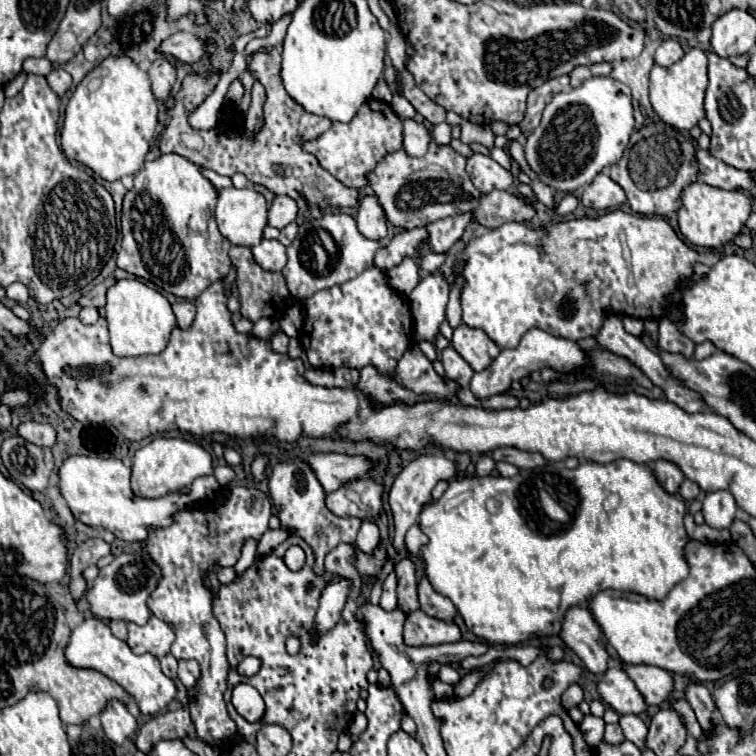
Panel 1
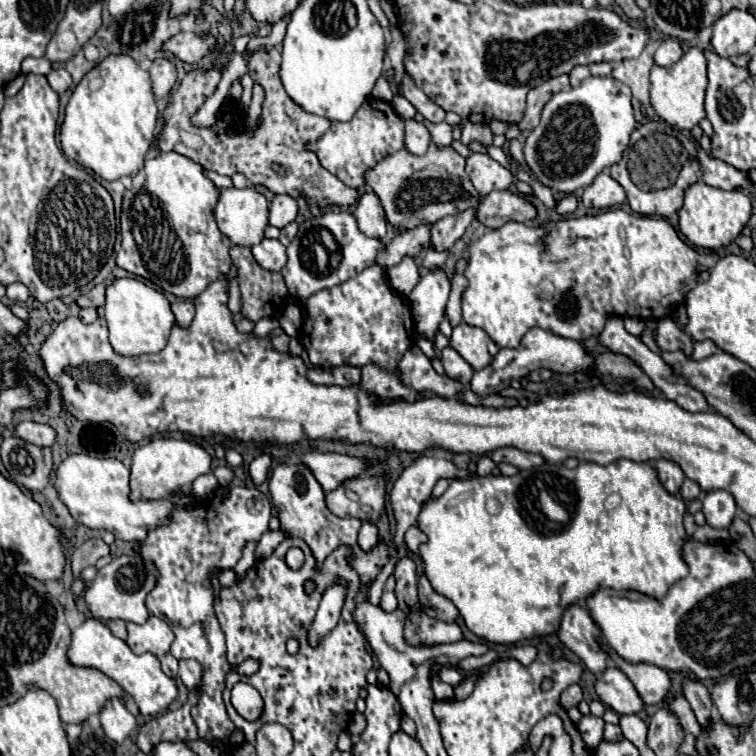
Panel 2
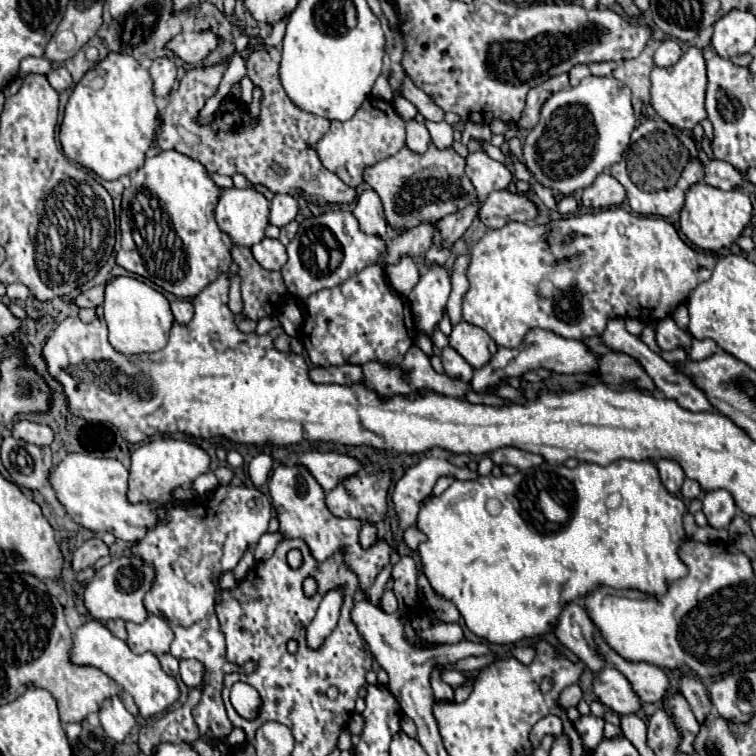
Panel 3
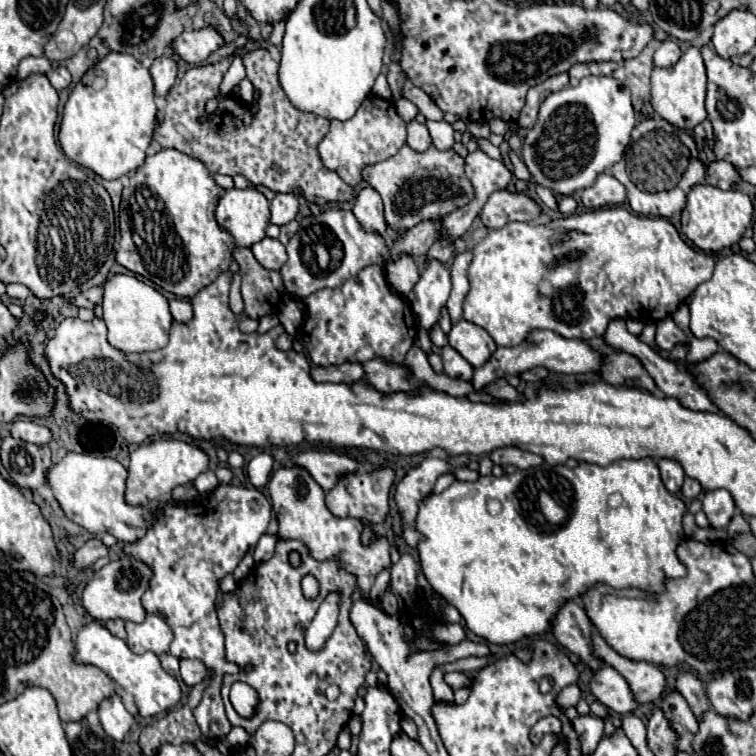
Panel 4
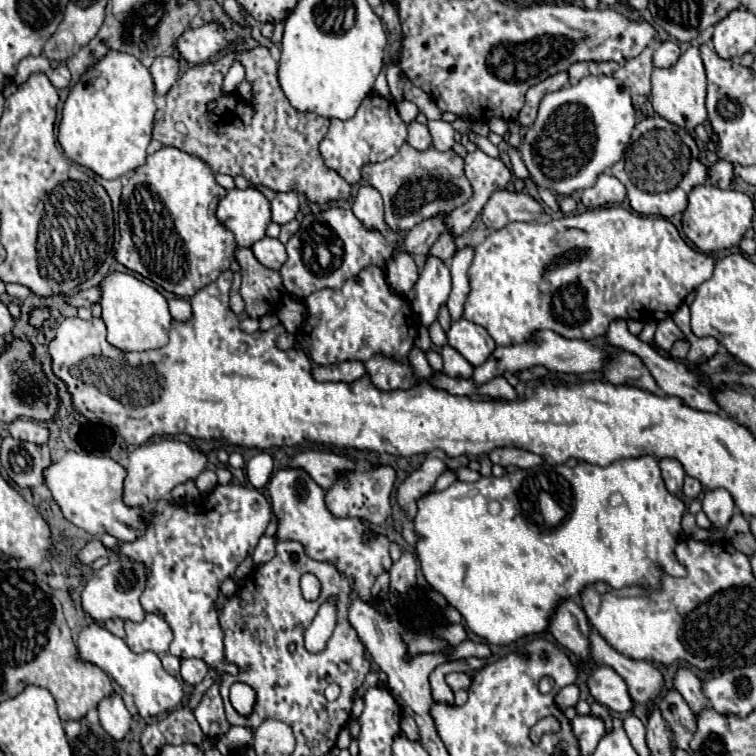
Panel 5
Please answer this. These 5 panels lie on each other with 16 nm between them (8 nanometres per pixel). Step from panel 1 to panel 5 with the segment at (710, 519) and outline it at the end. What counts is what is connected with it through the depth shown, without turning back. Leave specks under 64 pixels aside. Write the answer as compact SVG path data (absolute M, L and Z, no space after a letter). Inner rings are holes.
M724 488L708 490L702 500L702 510L706 512L712 526L724 528L734 514L734 500L732 500L730 492Z

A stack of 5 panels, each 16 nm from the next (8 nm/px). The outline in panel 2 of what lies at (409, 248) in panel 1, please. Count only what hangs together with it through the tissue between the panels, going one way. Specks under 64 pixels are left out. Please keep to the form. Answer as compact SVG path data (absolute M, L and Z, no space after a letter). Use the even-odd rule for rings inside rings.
M418 226L412 230L402 230L400 234L396 234L376 256L376 264L382 270L388 270L396 264L400 264L400 260L404 256L416 258L424 246L428 246L430 242L430 230L428 226Z

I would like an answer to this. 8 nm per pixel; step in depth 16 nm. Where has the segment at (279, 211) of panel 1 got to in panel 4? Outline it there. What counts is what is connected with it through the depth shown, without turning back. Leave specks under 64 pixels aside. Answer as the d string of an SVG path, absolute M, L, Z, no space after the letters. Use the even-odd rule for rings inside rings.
M276 194L270 202L270 222L284 226L298 214L298 198L292 194Z

